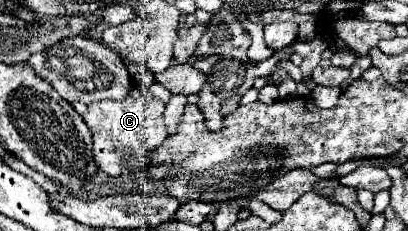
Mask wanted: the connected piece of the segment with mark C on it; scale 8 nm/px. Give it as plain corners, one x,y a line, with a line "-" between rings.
137,85
131,87
123,101
99,101
89,103
83,121
93,135
93,157
99,171
107,175
121,175
127,169
147,171
151,163
151,153
163,145
167,139
167,127
163,123
165,103
155,99
147,91
139,91

